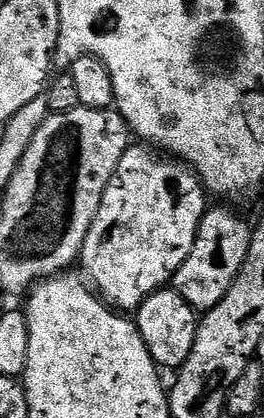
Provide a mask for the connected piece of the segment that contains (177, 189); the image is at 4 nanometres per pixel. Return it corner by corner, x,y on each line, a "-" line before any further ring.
129,146
120,156
118,168
120,212
116,215
116,224
113,225
112,232
105,237
104,244
97,249
96,264
92,267
92,275
96,278
95,286
99,294
113,308
124,313
135,312
148,296
173,282
180,266
187,262
196,248
200,222
204,219
205,184
187,166
179,162
164,163
165,156
160,155
151,155
140,147

